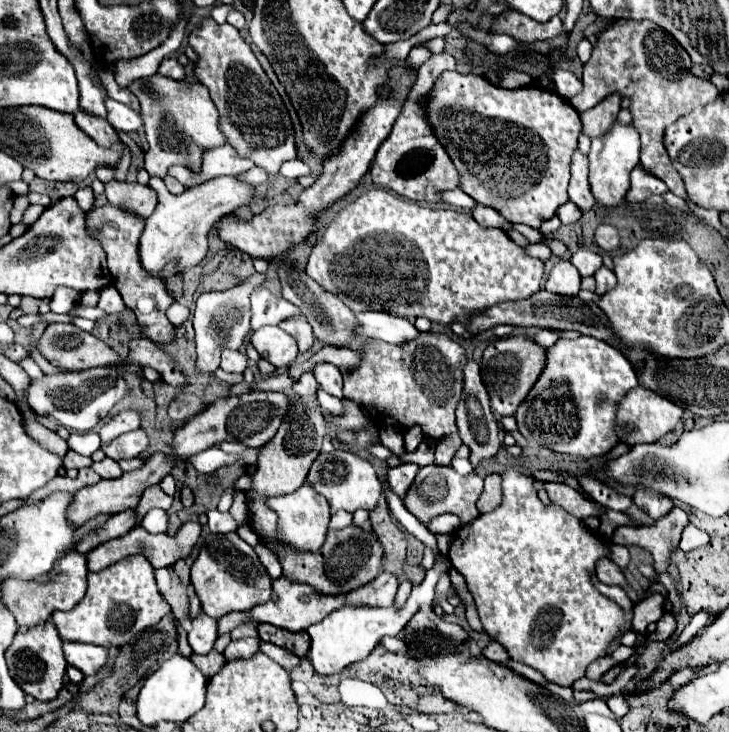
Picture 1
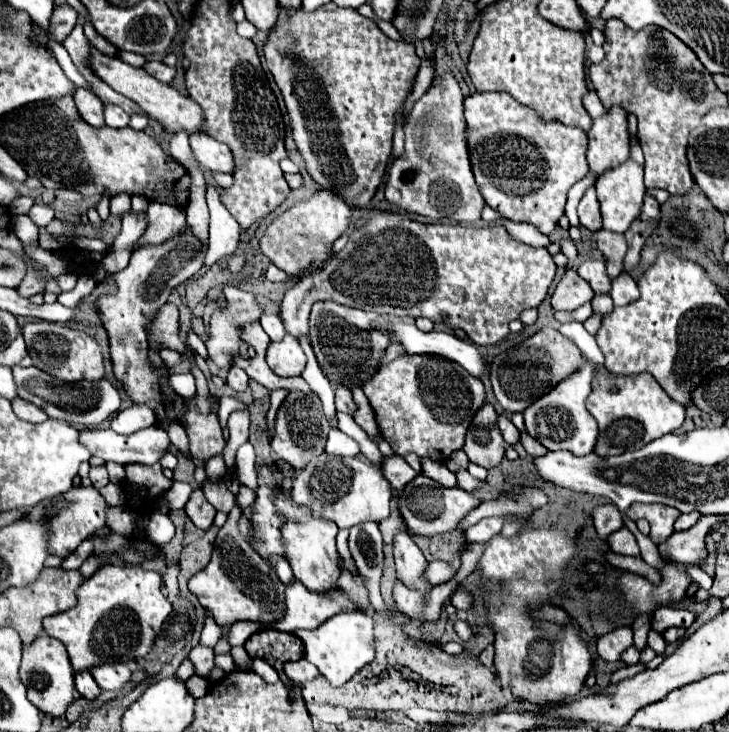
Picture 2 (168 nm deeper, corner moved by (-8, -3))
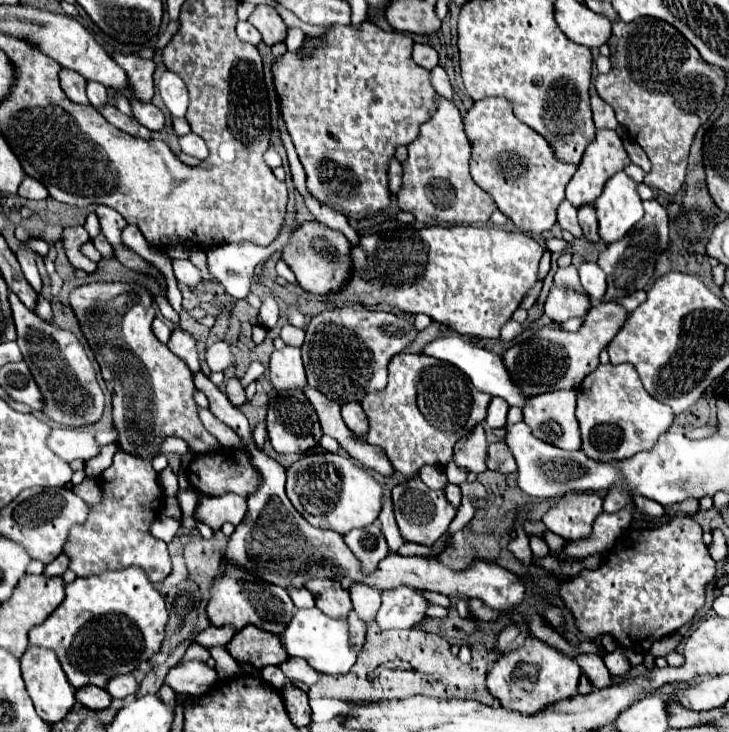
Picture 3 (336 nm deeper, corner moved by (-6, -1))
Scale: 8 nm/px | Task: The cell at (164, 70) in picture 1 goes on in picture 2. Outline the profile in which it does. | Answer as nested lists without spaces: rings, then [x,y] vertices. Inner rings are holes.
[[[149,61],[149,63],[145,63],[145,71],[147,71],[149,75],[157,77],[157,79],[163,81],[163,83],[171,83],[171,81],[175,79],[175,75],[177,75],[177,69],[165,65],[163,61]]]

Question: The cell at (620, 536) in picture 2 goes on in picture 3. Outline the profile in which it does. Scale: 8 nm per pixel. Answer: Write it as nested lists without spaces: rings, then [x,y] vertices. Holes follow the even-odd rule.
[[[595,493],[563,495],[543,515],[543,523],[563,539],[577,541],[591,533],[593,519],[599,515],[599,505],[603,505],[603,499]]]

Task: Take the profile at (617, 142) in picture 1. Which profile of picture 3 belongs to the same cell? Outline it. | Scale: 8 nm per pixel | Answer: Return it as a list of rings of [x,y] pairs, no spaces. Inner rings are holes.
[[[619,171],[605,183],[603,193],[595,201],[599,237],[605,245],[623,239],[623,235],[643,217],[643,205],[635,187],[635,181],[631,181],[625,171]]]

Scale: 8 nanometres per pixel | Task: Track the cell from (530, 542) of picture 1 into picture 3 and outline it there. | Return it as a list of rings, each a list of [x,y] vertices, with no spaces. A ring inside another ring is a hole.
[[[527,637],[519,649],[501,655],[495,661],[487,673],[487,689],[503,709],[519,711],[521,715],[537,715],[551,703],[575,697],[579,675],[581,669],[575,659],[561,655],[557,649],[541,643],[535,637]]]

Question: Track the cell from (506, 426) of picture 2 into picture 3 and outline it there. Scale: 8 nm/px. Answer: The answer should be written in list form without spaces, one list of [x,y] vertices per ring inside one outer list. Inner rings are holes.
[[[493,397],[491,405],[489,405],[489,413],[487,413],[485,423],[487,423],[491,429],[503,427],[503,425],[507,423],[507,409],[509,409],[509,405],[507,405],[503,399]]]

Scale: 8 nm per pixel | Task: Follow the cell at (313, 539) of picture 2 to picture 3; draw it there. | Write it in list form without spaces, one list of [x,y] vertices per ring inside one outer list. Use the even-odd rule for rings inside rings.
[[[311,579],[307,589],[313,593],[317,607],[333,619],[345,619],[351,611],[349,591],[343,591],[333,579]]]

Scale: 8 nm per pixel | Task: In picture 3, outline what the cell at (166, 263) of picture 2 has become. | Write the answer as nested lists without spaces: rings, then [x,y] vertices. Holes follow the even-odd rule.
[[[87,283],[69,293],[69,305],[79,321],[83,337],[95,353],[95,359],[101,367],[101,377],[113,395],[113,427],[119,433],[117,445],[121,447],[121,451],[139,459],[153,459],[155,455],[159,455],[159,447],[165,437],[185,439],[193,453],[207,453],[219,447],[219,441],[209,431],[205,431],[203,423],[199,421],[199,407],[193,399],[193,373],[189,371],[187,363],[171,353],[169,347],[163,345],[151,331],[155,309],[151,307],[151,293],[145,287],[139,287],[137,283]]]

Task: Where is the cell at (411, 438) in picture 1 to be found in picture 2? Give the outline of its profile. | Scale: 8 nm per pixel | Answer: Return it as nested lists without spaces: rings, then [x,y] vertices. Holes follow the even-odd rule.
[[[423,457],[421,459],[421,467],[423,467],[423,473],[435,481],[439,481],[441,485],[445,487],[453,487],[457,485],[457,479],[455,479],[455,473],[451,473],[445,463],[441,461],[433,461],[431,457]]]

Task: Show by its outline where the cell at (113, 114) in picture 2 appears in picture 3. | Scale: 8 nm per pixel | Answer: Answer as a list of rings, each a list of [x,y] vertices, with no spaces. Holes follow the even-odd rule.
[[[87,81],[87,97],[89,97],[89,103],[93,107],[99,107],[99,105],[107,103],[107,91],[97,81]]]

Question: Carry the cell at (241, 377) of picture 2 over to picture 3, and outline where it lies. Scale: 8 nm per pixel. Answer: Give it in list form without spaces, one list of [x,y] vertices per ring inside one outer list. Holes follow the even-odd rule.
[[[233,377],[233,379],[227,381],[227,393],[225,395],[227,395],[227,399],[231,399],[231,403],[235,407],[241,407],[243,403],[247,403],[245,391],[243,391],[243,387],[241,387],[241,383],[239,383],[237,377]]]

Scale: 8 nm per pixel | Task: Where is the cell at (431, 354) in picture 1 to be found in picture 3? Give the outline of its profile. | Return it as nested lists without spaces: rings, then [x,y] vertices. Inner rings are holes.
[[[399,353],[389,361],[389,383],[385,391],[367,395],[361,403],[371,425],[367,443],[381,447],[391,467],[405,479],[417,477],[423,465],[446,465],[448,482],[460,486],[468,472],[451,460],[453,445],[477,423],[485,421],[489,401],[491,395],[477,391],[457,367],[427,355]]]

